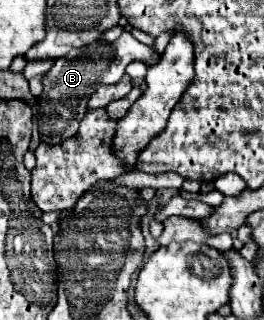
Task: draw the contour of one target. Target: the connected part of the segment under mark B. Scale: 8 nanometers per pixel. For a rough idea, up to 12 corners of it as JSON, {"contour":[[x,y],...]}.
{"contour":[[130,33],[72,49],[44,75],[40,141],[78,131],[86,95],[160,55]]}

